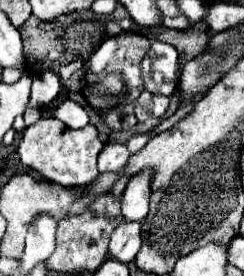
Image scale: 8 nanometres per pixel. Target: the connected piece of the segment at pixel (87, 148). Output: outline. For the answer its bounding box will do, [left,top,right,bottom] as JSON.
[17,118,103,186]

